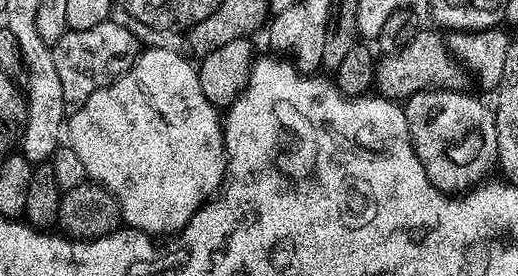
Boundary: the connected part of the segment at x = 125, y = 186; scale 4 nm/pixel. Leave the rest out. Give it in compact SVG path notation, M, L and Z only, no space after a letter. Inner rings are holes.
M147 49L136 56L123 74L121 74L110 85L104 89L93 91L93 95L89 95L89 99L85 99L83 105L78 106L70 114L69 120L65 125L65 133L71 141L69 147L73 151L77 151L77 155L81 158L81 164L85 166L88 178L94 184L99 185L105 191L109 191L113 195L113 199L117 199L117 203L121 207L121 215L123 216L123 225L132 229L139 229L143 233L152 235L174 235L191 222L191 216L202 207L203 202L208 201L214 196L219 184L223 181L223 171L225 168L225 154L223 151L223 122L221 113L216 106L211 105L203 95L199 87L199 70L194 64L190 65L185 58L179 53L174 53L171 49Z

